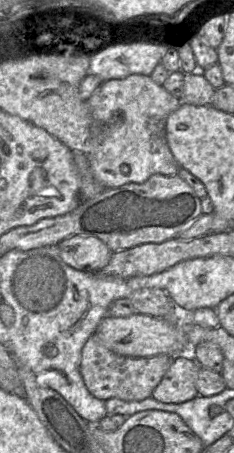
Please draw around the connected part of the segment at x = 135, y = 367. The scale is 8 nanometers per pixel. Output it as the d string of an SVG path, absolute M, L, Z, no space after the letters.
M93 334L82 348L80 372L88 391L99 400L141 401L152 396L172 362L173 357L168 355L145 358L118 355L107 349Z

